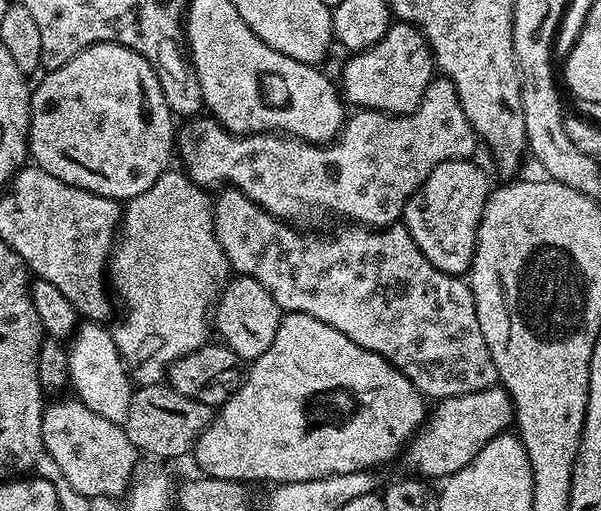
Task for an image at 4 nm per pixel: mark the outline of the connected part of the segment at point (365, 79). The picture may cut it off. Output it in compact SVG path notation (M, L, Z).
M392 23L376 45L352 52L348 57L351 58L343 65L342 96L359 109L378 109L392 115L415 110L436 72L435 58L423 31L406 23Z

